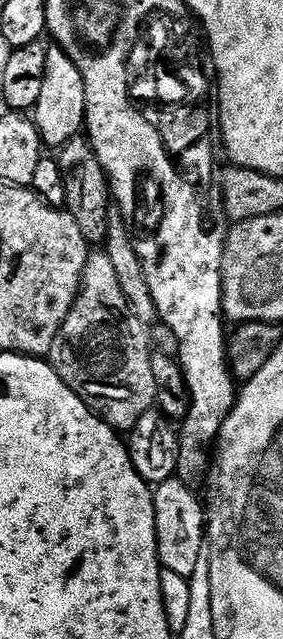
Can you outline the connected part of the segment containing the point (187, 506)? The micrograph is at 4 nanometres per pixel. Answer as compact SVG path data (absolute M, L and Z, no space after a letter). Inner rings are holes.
M179 479L161 481L154 489L154 511L156 512L156 550L160 564L176 577L191 579L198 559L206 549L206 509L196 498L197 494Z

